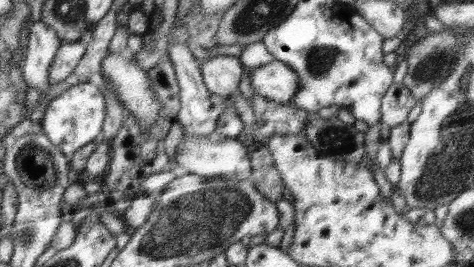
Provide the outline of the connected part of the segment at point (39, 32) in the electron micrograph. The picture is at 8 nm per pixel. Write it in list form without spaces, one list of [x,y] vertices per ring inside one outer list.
[[[42,21],[34,22],[28,34],[25,59],[20,66],[21,72],[29,88],[46,90],[50,64],[63,41],[56,36],[54,28],[48,28]]]

